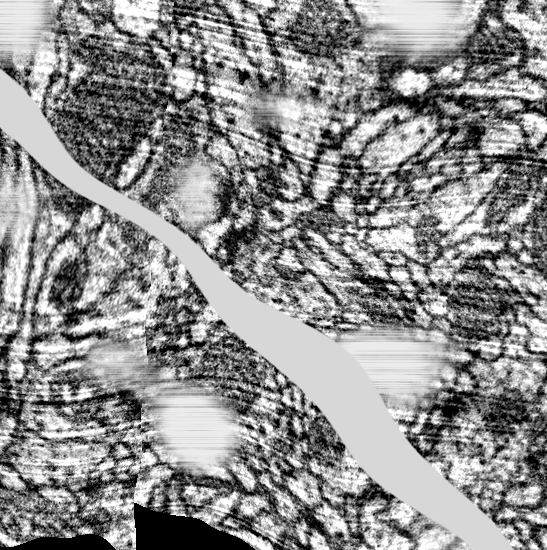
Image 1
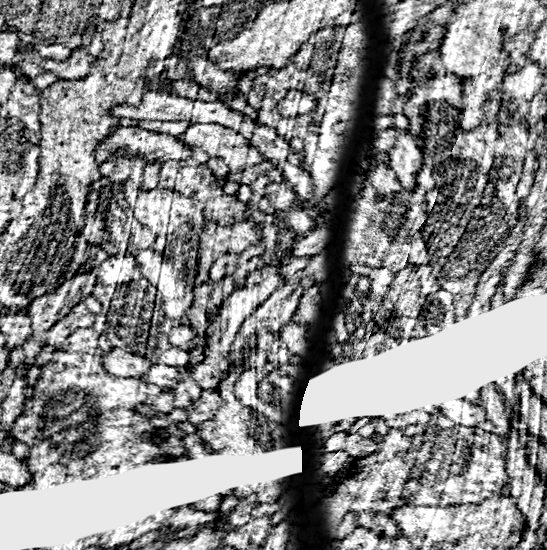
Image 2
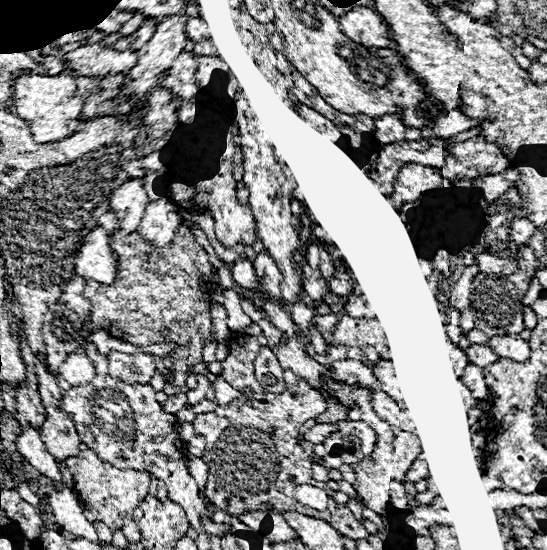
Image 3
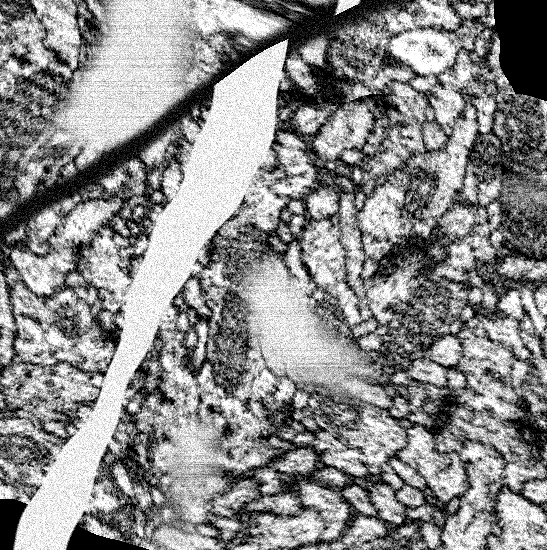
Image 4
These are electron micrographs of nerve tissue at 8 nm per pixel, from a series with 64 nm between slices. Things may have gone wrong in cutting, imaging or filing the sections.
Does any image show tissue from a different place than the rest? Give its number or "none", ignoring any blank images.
none

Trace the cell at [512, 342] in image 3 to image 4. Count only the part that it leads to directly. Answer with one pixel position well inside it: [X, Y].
[448, 353]

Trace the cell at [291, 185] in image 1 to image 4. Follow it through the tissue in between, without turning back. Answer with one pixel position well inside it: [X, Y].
[190, 127]

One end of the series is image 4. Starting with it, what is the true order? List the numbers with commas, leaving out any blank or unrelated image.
4, 1, 2, 3

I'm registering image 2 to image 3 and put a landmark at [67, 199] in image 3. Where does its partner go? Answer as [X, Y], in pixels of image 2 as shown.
[442, 200]

